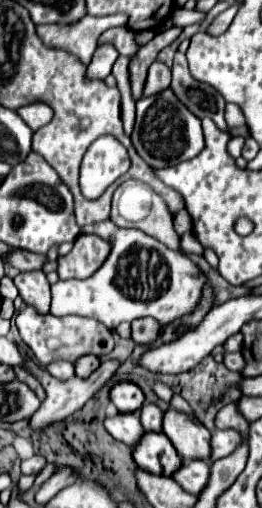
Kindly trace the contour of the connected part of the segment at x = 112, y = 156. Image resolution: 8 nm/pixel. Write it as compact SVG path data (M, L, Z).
M100 135L86 151L80 169L80 189L86 199L98 199L130 169L130 157L114 135Z

